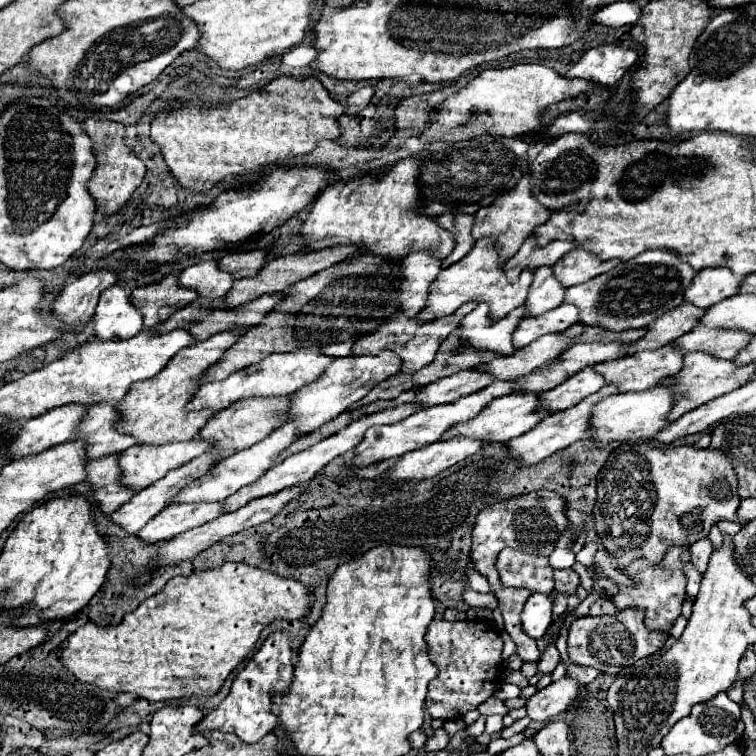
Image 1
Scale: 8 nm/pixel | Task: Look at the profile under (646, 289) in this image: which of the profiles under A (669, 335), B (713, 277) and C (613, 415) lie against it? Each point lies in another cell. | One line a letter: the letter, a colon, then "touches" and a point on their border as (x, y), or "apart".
A: touches (664, 312)
B: touches (688, 287)
C: apart

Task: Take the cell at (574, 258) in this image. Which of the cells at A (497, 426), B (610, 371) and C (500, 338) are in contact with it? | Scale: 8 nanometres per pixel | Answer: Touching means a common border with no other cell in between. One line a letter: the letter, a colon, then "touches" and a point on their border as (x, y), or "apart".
A: apart
B: apart
C: apart

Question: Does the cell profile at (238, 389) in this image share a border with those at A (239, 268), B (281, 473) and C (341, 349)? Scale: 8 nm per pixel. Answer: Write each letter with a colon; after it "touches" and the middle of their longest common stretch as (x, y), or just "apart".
A: apart
B: apart
C: touches (325, 353)

